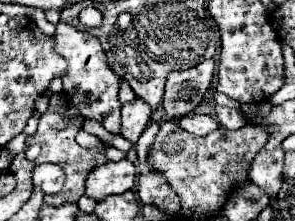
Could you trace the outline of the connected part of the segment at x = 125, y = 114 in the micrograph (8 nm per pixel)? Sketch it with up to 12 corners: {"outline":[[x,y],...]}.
{"outline":[[141,98],[121,108],[121,134],[137,142],[153,110]]}

